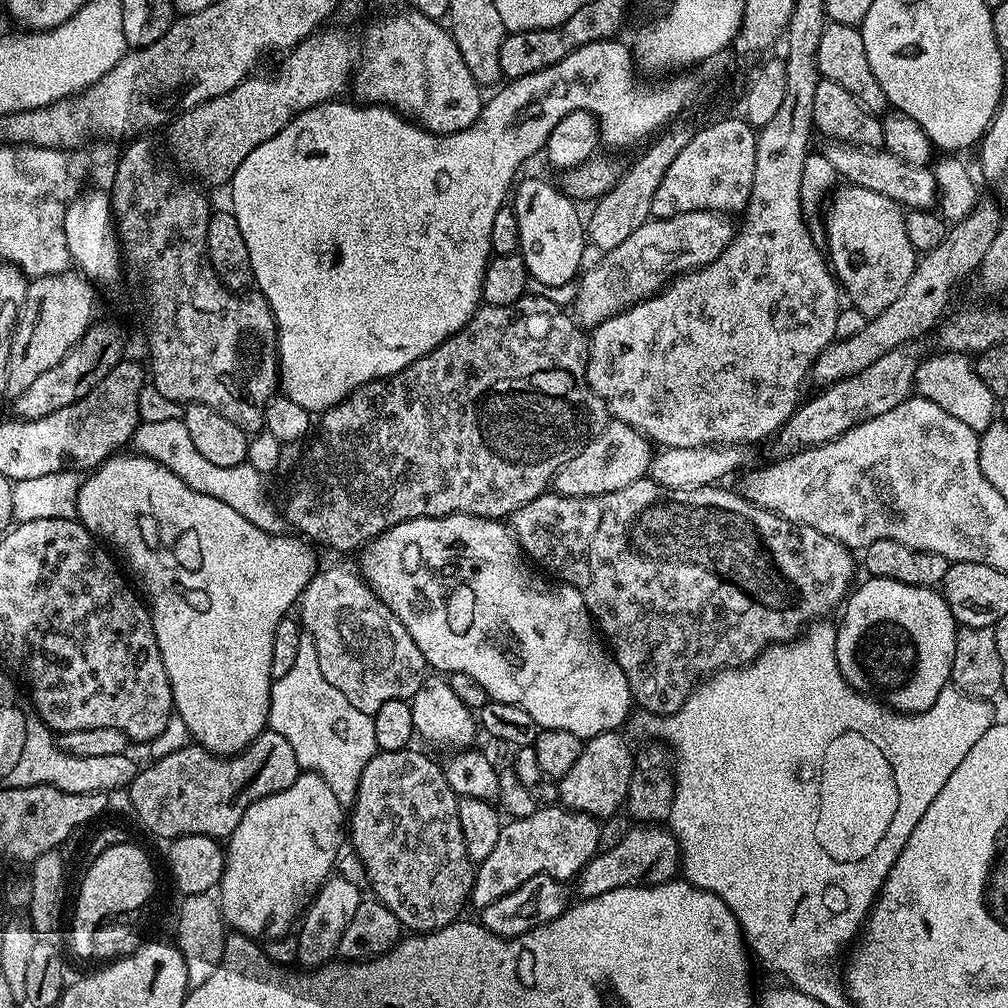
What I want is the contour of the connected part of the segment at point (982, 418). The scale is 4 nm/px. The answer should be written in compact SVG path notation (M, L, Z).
M941 351L940 356L921 359L916 371L915 391L930 402L938 402L954 418L962 418L966 426L982 433L998 416L998 398L988 389L986 382L978 378L976 365L967 355L959 352Z

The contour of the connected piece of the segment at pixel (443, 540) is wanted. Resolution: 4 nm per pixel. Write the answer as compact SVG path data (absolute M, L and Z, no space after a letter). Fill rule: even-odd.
M457 512L452 516L423 516L417 520L402 522L398 526L388 528L381 536L375 536L374 539L363 545L359 556L358 571L360 575L372 587L374 594L378 594L378 598L382 602L386 602L386 606L390 606L390 610L394 610L398 622L402 622L402 626L406 626L410 638L414 638L418 650L422 650L422 658L429 669L440 674L454 672L470 674L470 678L474 678L474 682L478 682L478 686L482 686L486 690L489 700L510 702L522 706L522 710L526 710L526 714L530 714L530 718L534 718L536 727L540 730L545 728L570 730L570 734L587 738L603 732L623 729L623 724L627 722L632 708L634 709L630 682L626 682L626 674L622 674L611 651L602 643L582 594L578 594L578 590L574 586L557 582L537 571L526 559L524 551L521 550L519 542L507 523L500 520L487 520L481 516L467 516Z

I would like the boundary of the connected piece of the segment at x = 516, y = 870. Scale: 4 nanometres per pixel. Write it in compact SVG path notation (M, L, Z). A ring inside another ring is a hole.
M540 806L534 814L517 820L509 819L501 827L494 851L476 868L470 904L476 910L498 902L510 890L518 890L522 882L535 876L553 876L571 881L598 852L601 821L594 816L574 812L563 806Z

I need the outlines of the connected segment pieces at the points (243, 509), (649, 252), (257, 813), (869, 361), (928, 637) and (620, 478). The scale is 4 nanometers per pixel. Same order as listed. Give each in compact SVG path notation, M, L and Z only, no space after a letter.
M145 419L137 428L130 441L131 447L141 456L149 456L157 460L166 470L178 474L190 490L198 490L202 494L210 494L210 498L218 498L218 502L226 502L233 510L238 510L242 518L254 522L267 532L283 533L286 528L286 521L281 513L268 504L264 494L262 473L254 470L254 466L248 463L238 466L218 466L215 462L209 462L198 449L194 442L190 442L190 434L186 430L183 419L176 420L148 420Z
M687 212L665 220L650 218L622 246L614 246L599 257L597 264L589 263L581 271L574 288L575 319L581 325L601 324L631 304L656 295L676 277L704 268L732 241L734 224L732 228L728 220L727 215L718 212Z
M301 771L294 786L251 804L226 840L224 876L218 885L225 925L253 938L289 935L306 897L333 875L343 840L345 843L345 805L334 798L334 790L317 772Z
M981 199L965 220L959 220L947 229L938 246L917 259L910 282L906 282L902 294L898 294L898 299L891 306L886 306L882 314L869 318L858 334L845 340L835 339L830 346L826 346L826 350L822 350L822 354L818 354L812 363L811 383L827 386L842 382L854 374L862 374L862 370L866 370L866 366L874 366L882 354L890 354L890 350L898 346L919 341L919 336L926 335L932 327L933 331L945 319L944 307L952 291L971 272L973 275L979 269L982 258L986 258L986 250L990 250L994 238L998 238L1001 223L999 206L992 200Z
M877 576L865 581L860 589L857 587L847 597L842 608L844 617L838 620L836 657L840 673L851 688L857 692L875 694L897 712L925 712L934 704L938 694L949 687L958 631L956 619L950 614L950 606L936 588L906 586L906 582L894 582Z
M609 419L604 429L554 474L551 487L559 496L610 494L614 490L622 490L622 486L645 479L653 455L654 445L648 437L626 422Z

